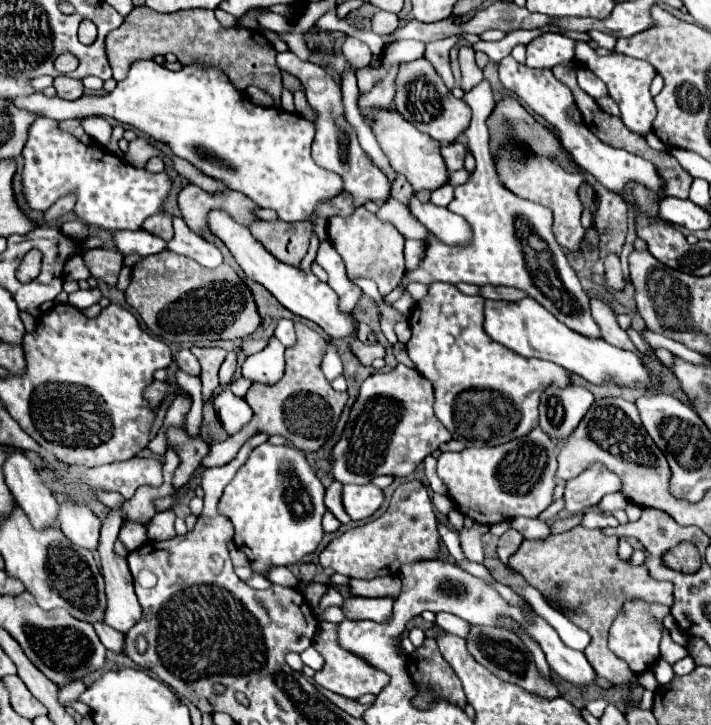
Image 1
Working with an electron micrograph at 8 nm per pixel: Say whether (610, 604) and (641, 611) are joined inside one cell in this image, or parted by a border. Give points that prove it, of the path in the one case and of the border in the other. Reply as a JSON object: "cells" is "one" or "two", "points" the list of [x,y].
{"cells":"two","points":[[628,664],[626,664],[625,660],[618,658],[609,647],[609,631],[616,616],[621,612],[624,602],[640,599],[667,606],[670,609]]}

